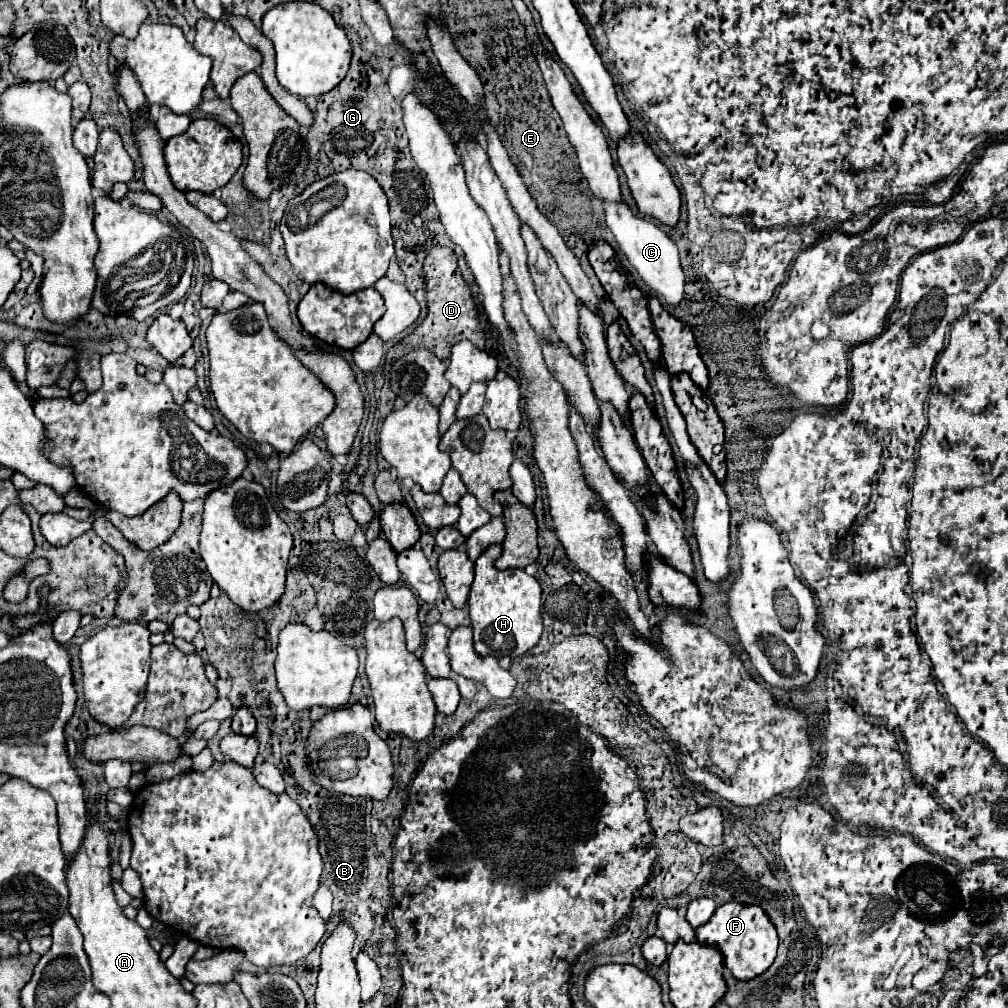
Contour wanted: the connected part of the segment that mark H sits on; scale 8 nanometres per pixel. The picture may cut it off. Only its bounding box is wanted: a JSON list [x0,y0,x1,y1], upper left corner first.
[466,517,542,659]

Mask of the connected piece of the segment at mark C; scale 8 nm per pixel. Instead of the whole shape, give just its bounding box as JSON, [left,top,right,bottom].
[604,201,684,307]

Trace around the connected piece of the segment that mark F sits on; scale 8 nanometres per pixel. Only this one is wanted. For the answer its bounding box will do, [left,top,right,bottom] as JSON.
[686,897,778,981]

